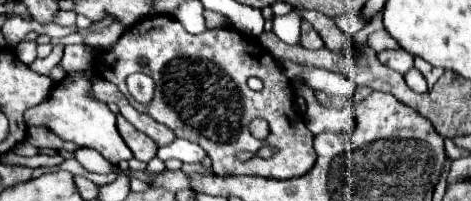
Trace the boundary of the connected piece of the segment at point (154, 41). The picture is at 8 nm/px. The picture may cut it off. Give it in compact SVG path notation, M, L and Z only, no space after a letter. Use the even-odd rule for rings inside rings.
M154 16L140 20L134 30L126 30L116 44L100 54L94 68L104 80L116 84L136 110L150 114L156 122L168 126L178 138L200 144L212 158L212 170L218 176L254 174L288 180L306 174L316 162L316 152L312 148L314 136L306 128L302 116L296 120L296 112L292 108L292 82L280 74L274 56L268 54L254 38L246 40L242 34L226 28L204 30L194 36L188 34L172 16ZM138 58L146 58L148 66L140 68ZM134 72L152 76L156 84L154 98L148 104L136 102L126 88L126 78ZM250 76L264 82L260 92L246 86ZM254 118L264 118L270 126L270 134L264 142L256 140L248 130ZM262 146L272 146L276 150L274 156L268 160L256 156ZM238 150L252 152L252 160L238 162L234 158Z

